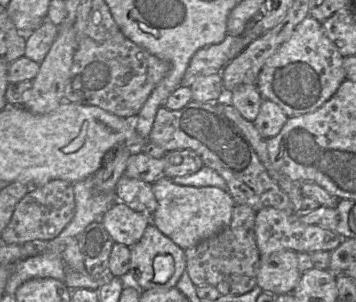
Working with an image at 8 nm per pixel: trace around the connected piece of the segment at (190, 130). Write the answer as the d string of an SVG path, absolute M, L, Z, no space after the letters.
M190 101L180 110L164 106L156 113L148 140L166 152L190 149L197 153L204 166L214 169L226 182L227 191L236 204L244 204L256 212L264 207L292 210L289 196L270 177L256 151L243 132L230 121L217 102Z

